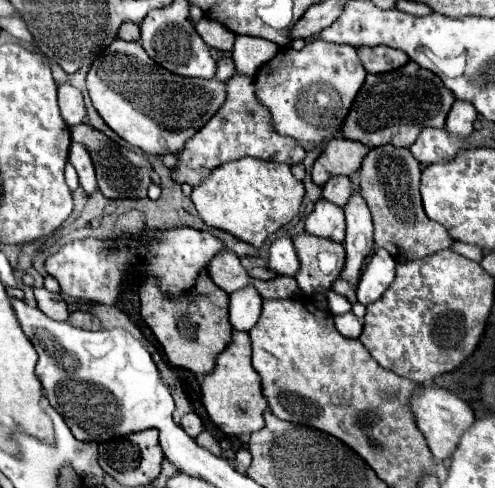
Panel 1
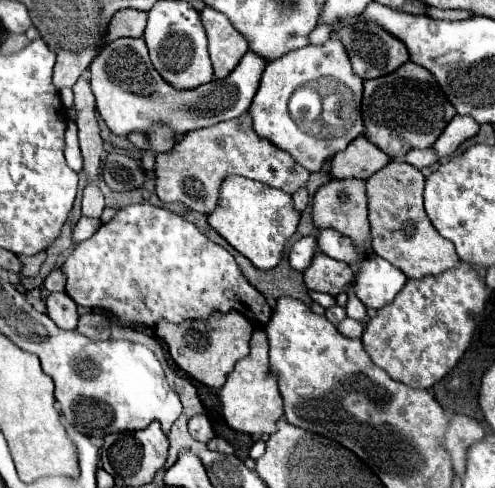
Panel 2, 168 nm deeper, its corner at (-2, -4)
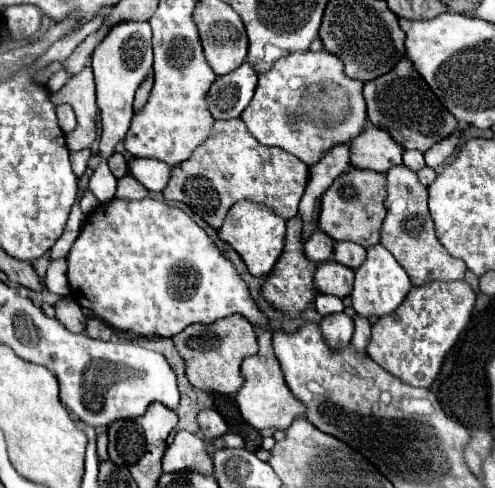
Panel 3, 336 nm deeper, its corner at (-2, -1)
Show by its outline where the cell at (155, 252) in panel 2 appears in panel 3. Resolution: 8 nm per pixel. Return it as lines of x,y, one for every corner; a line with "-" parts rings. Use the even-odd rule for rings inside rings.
108,201
86,217
78,241
68,253
68,281
72,299
90,309
98,319
120,331
132,331
142,337
174,337
192,323
214,323
228,315
242,315
254,327
268,325
268,317
252,299
246,281
226,259
208,233
198,227
182,209
154,201

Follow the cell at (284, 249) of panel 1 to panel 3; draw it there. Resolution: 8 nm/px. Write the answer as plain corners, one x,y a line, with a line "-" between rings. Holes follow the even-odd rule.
316,229
304,241
304,255
308,257
308,261
314,261
314,263
328,261
332,257
332,251
334,251
334,241
320,229

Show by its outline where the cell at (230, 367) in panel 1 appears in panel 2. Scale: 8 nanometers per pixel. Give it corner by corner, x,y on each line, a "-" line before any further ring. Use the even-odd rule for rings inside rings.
254,330
250,340
250,354
238,360
236,368
228,376
226,384
220,390
222,414
230,428
246,434
272,434
276,432
276,422
284,416
282,396
278,392
276,374
268,364
268,338
264,330

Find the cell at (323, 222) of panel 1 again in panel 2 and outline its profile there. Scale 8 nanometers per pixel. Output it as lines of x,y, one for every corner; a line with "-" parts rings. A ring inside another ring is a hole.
320,230
318,234
318,248
334,258
334,260
340,260
340,262
346,262
348,266
354,266
358,262
358,252
352,244
350,238
346,236
340,236
340,232
334,232
334,230

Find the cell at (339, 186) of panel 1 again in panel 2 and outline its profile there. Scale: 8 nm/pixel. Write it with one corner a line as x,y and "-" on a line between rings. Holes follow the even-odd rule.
348,178
348,180
330,180
320,186
314,194
312,218
316,228
332,228
348,236
354,244
366,246
370,242
370,224
368,224
368,198
366,198
366,180

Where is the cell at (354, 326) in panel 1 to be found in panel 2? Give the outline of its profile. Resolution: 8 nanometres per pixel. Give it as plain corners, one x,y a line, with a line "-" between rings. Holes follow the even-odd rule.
344,318
336,328
338,328
338,332
340,332
342,336
346,336
346,338
360,338
360,336
362,336
362,330
364,330
364,326
358,324
358,322
352,320
352,318

